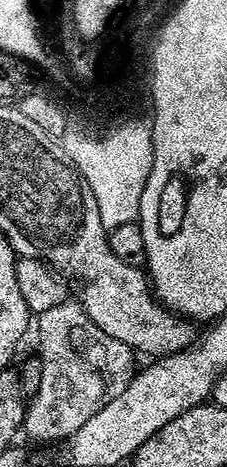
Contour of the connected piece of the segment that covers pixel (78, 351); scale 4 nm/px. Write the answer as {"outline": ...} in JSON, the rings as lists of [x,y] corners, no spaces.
{"outline":[[[69,299],[61,305],[42,311],[37,319],[39,319],[41,345],[39,358],[42,360],[41,382],[37,393],[31,397],[31,402],[26,406],[23,431],[25,435],[27,433],[31,438],[39,441],[55,439],[63,441],[77,429],[81,429],[81,426],[85,425],[94,413],[103,409],[109,401],[113,401],[125,391],[135,374],[135,368],[133,368],[135,352],[124,342],[109,336],[109,333],[105,333],[100,326],[97,326],[85,313],[82,304],[76,300],[73,302],[73,299]]]}

